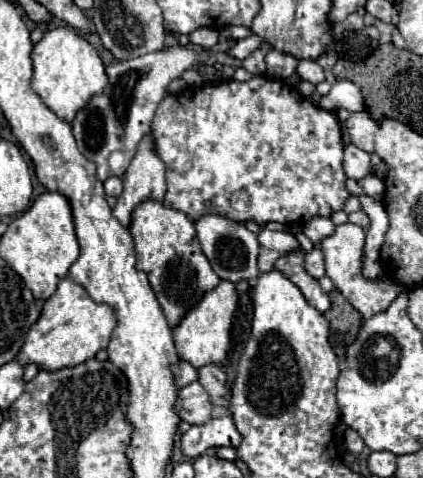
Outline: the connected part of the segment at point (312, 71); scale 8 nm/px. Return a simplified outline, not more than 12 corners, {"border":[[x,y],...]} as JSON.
{"border":[[312,61],[298,63],[296,71],[304,81],[318,85],[324,71]]}

